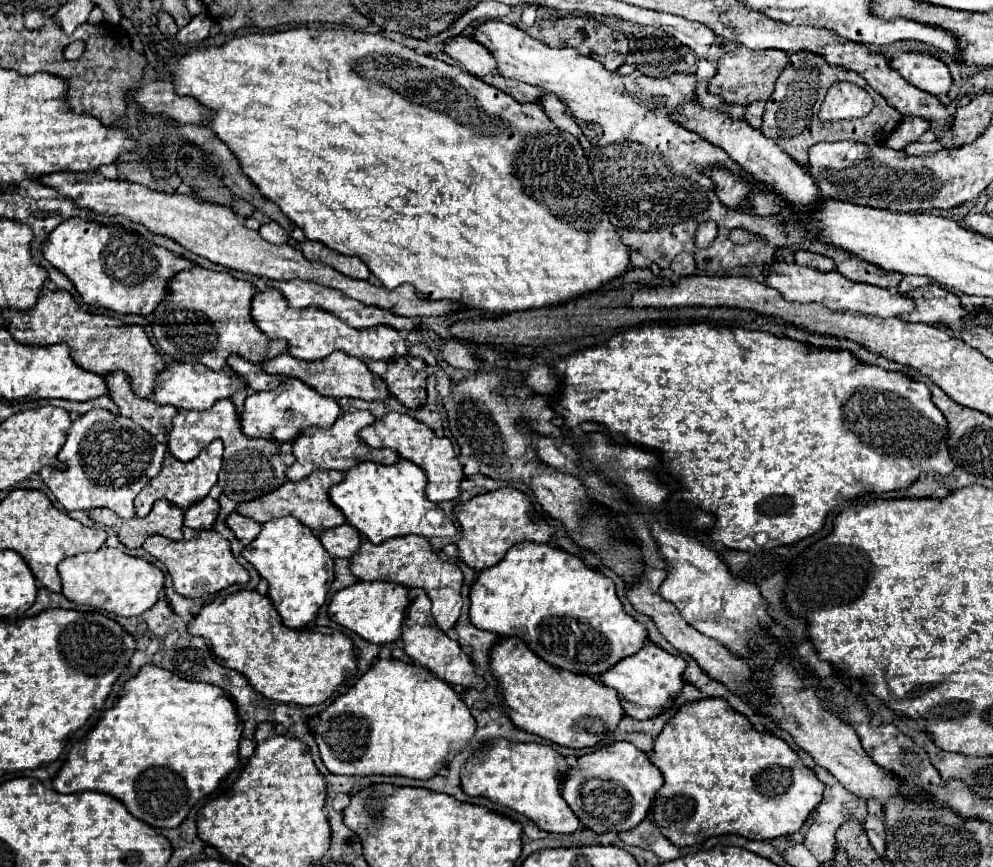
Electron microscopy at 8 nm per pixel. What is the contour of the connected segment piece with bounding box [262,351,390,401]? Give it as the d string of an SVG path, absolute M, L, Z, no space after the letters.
M342 351L332 353L326 359L320 361L302 361L292 357L290 353L284 353L280 357L274 357L270 361L264 361L262 367L270 373L270 375L284 375L284 377L296 377L300 381L304 381L306 385L318 389L320 395L324 397L352 397L352 399L364 399L364 401L386 401L390 397L390 389L388 385L376 375L372 373L366 363L358 357L350 357Z

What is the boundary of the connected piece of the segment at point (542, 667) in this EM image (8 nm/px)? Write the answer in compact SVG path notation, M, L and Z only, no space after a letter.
M520 637L498 641L490 651L490 667L502 685L506 713L512 717L514 725L552 743L570 749L596 747L624 717L616 689L610 689L592 677L548 665L544 659L536 657Z

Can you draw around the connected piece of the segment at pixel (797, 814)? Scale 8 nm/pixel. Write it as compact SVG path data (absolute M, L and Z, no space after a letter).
M700 699L682 705L664 725L654 745L654 765L662 771L664 785L658 791L658 799L654 799L650 819L678 847L700 845L708 837L726 834L758 841L792 835L822 801L824 783L802 763L798 753L792 751L784 739L756 731L744 715L728 705L726 699Z

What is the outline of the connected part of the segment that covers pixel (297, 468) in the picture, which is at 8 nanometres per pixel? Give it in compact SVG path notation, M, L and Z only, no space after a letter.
M354 411L354 413L342 413L330 429L304 429L304 433L300 433L300 437L294 443L296 463L288 469L288 479L290 481L302 481L312 471L320 471L320 469L348 471L350 467L354 467L362 461L376 461L376 463L384 463L384 465L396 465L400 461L398 453L394 453L392 449L372 449L360 439L358 433L364 427L372 425L372 423L374 423L372 413Z

